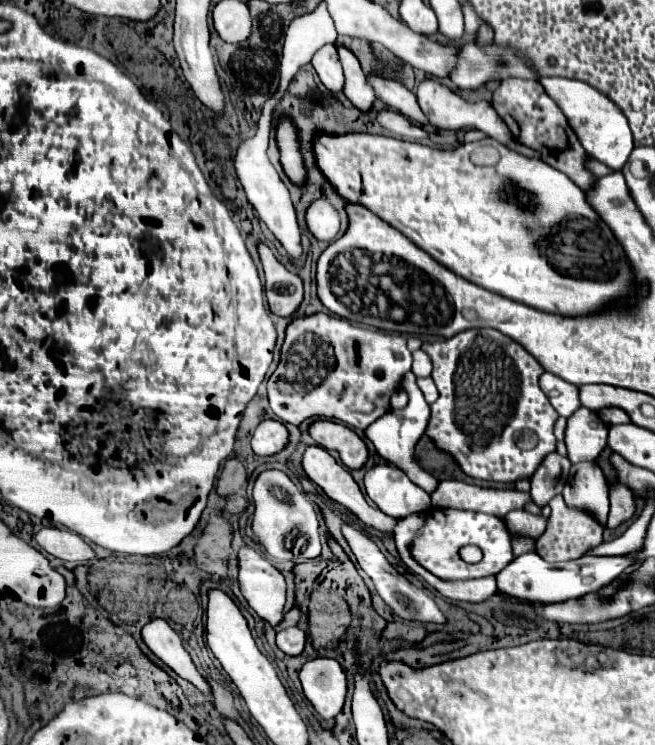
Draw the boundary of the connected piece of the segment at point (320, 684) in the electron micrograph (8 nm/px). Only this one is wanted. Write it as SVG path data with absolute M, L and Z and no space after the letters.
M321 656L305 662L299 680L307 700L325 720L341 712L347 694L347 678L337 660Z

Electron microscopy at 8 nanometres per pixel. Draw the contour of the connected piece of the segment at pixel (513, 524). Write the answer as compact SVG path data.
M513 510L513 512L507 512L505 524L511 534L533 536L533 540L535 540L545 532L547 518L549 518L549 514L545 514L545 512L541 512L541 516L533 516L527 510Z

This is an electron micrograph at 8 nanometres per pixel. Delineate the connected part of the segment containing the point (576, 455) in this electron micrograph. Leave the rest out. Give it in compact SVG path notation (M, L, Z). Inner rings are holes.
M579 408L569 420L565 430L565 444L571 462L595 460L607 446L607 424L591 410Z

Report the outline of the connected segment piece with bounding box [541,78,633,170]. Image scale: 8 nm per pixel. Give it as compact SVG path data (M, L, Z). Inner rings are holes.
M541 78L541 84L567 116L571 128L575 130L587 154L603 162L611 170L621 170L633 150L633 136L627 124L627 116L605 94L601 94L599 90L595 90L585 82L569 78Z

